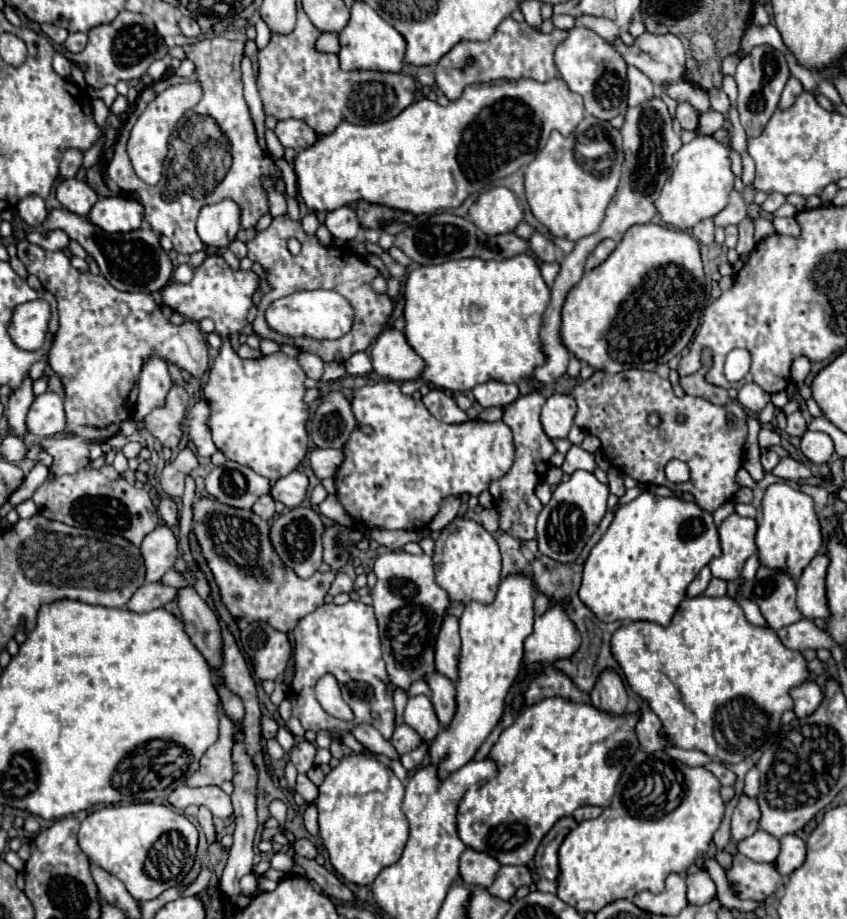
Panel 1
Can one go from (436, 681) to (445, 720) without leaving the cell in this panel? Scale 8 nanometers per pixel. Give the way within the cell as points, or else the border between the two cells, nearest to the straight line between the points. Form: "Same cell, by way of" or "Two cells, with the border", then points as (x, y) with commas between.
Same cell, by way of (451, 708)

